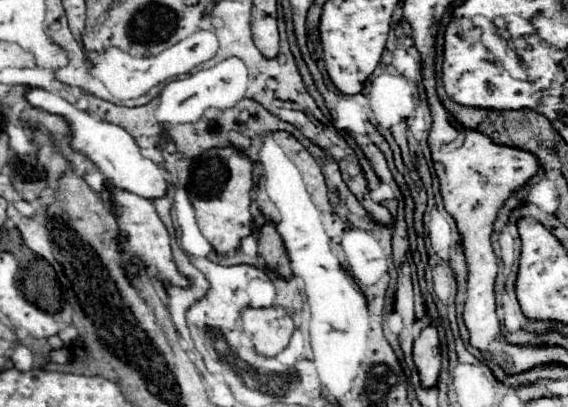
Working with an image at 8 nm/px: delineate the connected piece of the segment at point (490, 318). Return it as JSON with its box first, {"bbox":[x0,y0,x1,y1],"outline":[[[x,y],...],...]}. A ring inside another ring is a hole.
{"bbox":[423,73,537,357],"outline":[[[423,73],[423,85],[427,91],[431,115],[433,115],[433,127],[429,133],[429,147],[431,147],[431,159],[435,173],[439,177],[439,189],[443,197],[443,205],[447,213],[455,219],[465,261],[467,261],[467,301],[463,309],[463,321],[469,331],[469,343],[477,347],[483,355],[495,357],[495,341],[499,339],[499,319],[495,315],[495,293],[493,283],[497,275],[497,257],[491,247],[491,231],[493,221],[497,217],[497,211],[501,209],[503,201],[519,189],[529,177],[537,173],[537,163],[533,163],[533,155],[525,155],[525,151],[513,151],[513,147],[497,147],[495,143],[489,143],[485,135],[479,131],[463,131],[465,143],[457,149],[453,149],[449,143],[461,133],[453,125],[453,115],[441,107],[441,101],[435,93],[435,73]]]}

